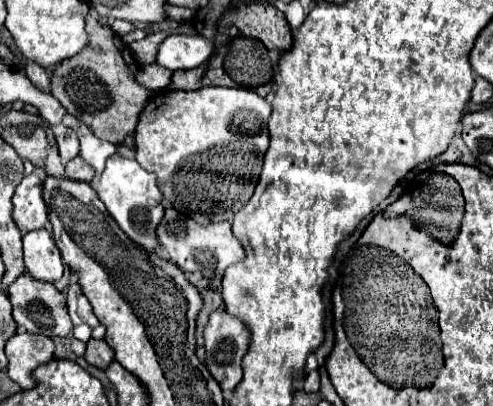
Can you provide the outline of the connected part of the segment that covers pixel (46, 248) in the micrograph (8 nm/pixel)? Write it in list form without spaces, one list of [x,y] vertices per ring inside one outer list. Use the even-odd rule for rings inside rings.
[[[35,229],[23,235],[25,267],[39,281],[57,281],[63,275],[61,253],[47,229]]]

